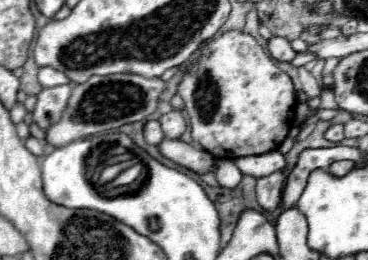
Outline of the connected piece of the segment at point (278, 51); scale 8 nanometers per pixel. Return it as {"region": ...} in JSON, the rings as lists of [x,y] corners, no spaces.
{"region":[[[272,36],[268,40],[268,52],[274,60],[282,60],[282,62],[290,62],[296,56],[290,42],[286,38],[280,38],[280,36]]]}

